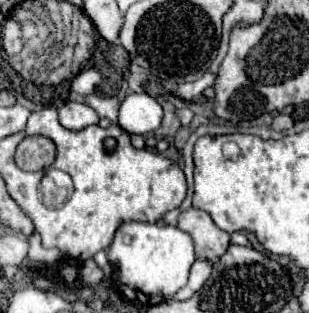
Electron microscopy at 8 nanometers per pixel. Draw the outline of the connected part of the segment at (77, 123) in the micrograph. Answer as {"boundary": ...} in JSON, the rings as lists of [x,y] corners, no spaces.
{"boundary":[[[66,102],[60,110],[60,124],[68,130],[84,130],[86,126],[98,124],[98,114],[88,106],[88,104],[80,104],[80,102]]]}

